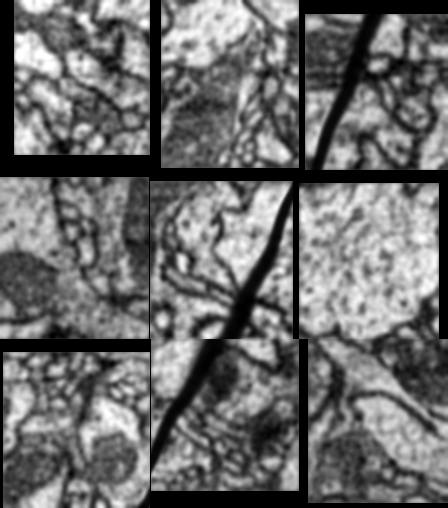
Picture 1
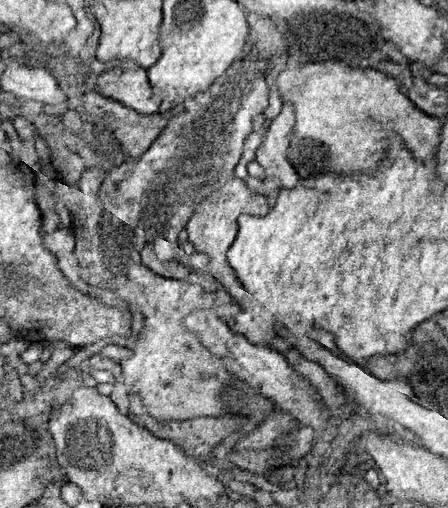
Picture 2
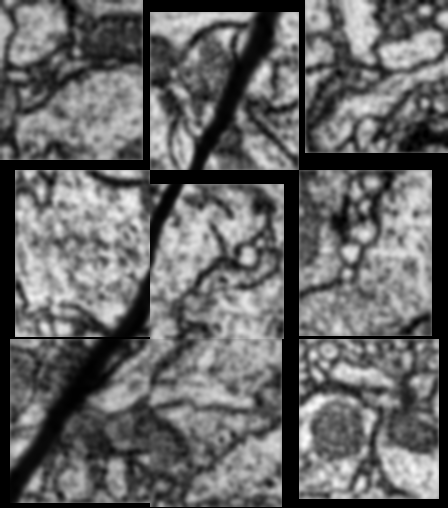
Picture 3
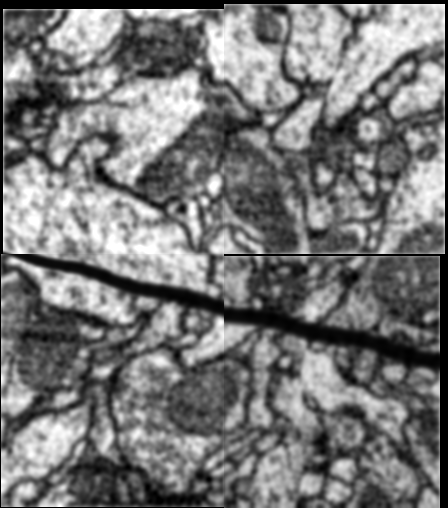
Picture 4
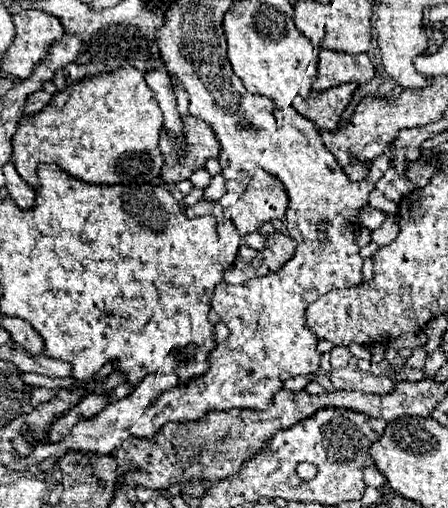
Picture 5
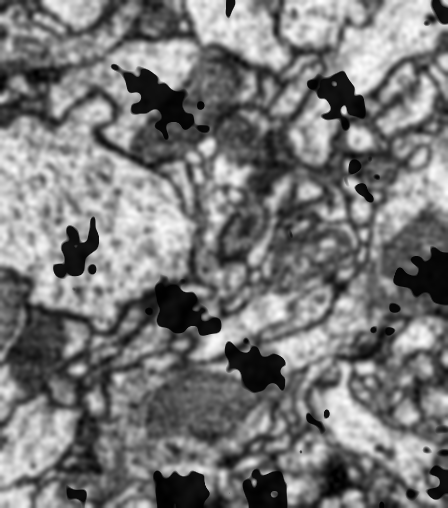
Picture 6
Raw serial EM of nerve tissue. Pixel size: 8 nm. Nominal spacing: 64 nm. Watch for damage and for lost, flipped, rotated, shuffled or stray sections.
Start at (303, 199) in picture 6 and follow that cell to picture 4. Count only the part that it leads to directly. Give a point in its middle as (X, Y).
(325, 177)

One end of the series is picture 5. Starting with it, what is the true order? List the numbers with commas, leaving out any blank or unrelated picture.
5, 3, 2, 1, 4, 6

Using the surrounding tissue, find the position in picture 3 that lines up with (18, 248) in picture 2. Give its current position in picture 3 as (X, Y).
(400, 241)

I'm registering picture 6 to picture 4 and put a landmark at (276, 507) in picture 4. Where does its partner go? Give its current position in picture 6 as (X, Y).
(296, 501)

